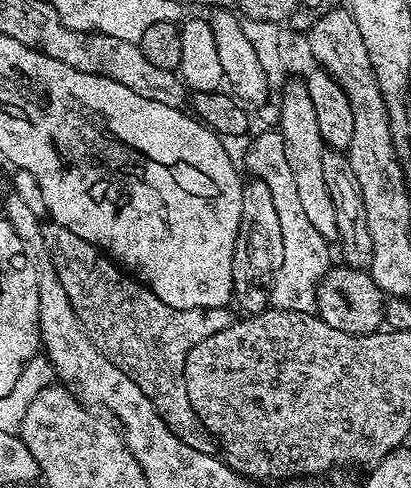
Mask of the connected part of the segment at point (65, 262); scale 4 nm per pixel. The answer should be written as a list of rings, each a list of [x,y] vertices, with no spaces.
[[[50,220],[43,222],[41,236],[45,240],[45,248],[49,252],[49,260],[53,260],[53,268],[57,274],[57,280],[61,280],[61,288],[65,288],[65,296],[69,296],[69,304],[73,306],[73,312],[79,317],[79,323],[83,325],[83,331],[91,337],[91,343],[106,356],[110,362],[117,364],[149,400],[153,400],[153,408],[165,420],[169,432],[181,440],[181,444],[189,444],[189,448],[197,448],[197,452],[215,454],[217,443],[201,424],[201,420],[193,412],[193,408],[187,399],[187,393],[183,385],[183,369],[187,354],[201,340],[213,336],[213,332],[221,332],[221,328],[229,328],[233,321],[232,311],[228,307],[221,308],[169,308],[149,287],[136,280],[130,273],[124,272],[112,259],[108,258],[99,247],[81,240],[74,232],[69,232],[61,224]]]

